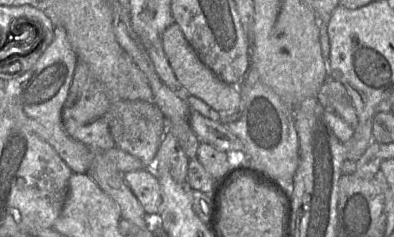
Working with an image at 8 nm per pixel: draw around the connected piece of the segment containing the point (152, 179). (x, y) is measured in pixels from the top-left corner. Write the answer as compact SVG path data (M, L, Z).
M152 168L124 173L124 180L148 216L156 216L162 203L160 183Z

